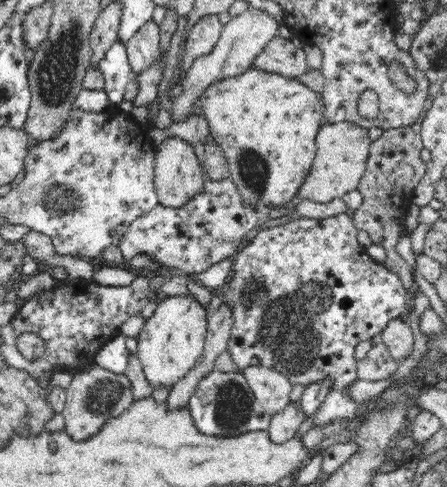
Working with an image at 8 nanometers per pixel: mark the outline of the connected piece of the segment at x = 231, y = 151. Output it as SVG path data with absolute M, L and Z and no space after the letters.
M252 66L238 76L222 78L208 84L208 88L204 88L204 92L196 100L188 117L202 115L208 121L209 136L212 136L225 152L230 177L246 203L254 206L262 202L272 208L294 202L298 188L312 166L316 154L316 134L324 124L320 94L297 78L291 79Z

